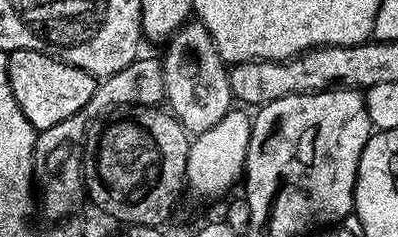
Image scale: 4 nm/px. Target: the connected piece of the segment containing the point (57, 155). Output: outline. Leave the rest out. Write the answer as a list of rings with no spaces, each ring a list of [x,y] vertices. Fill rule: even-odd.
[[[137,57],[126,69],[101,78],[96,85],[94,97],[86,101],[83,111],[74,117],[66,117],[66,121],[58,121],[50,129],[39,132],[36,137],[36,148],[32,151],[32,169],[35,182],[38,184],[38,207],[44,210],[48,221],[64,221],[68,215],[83,200],[86,195],[82,186],[82,162],[76,156],[76,143],[84,139],[88,131],[88,122],[104,115],[108,107],[124,107],[136,105],[154,107],[163,104],[166,99],[164,90],[164,68],[161,60]]]

